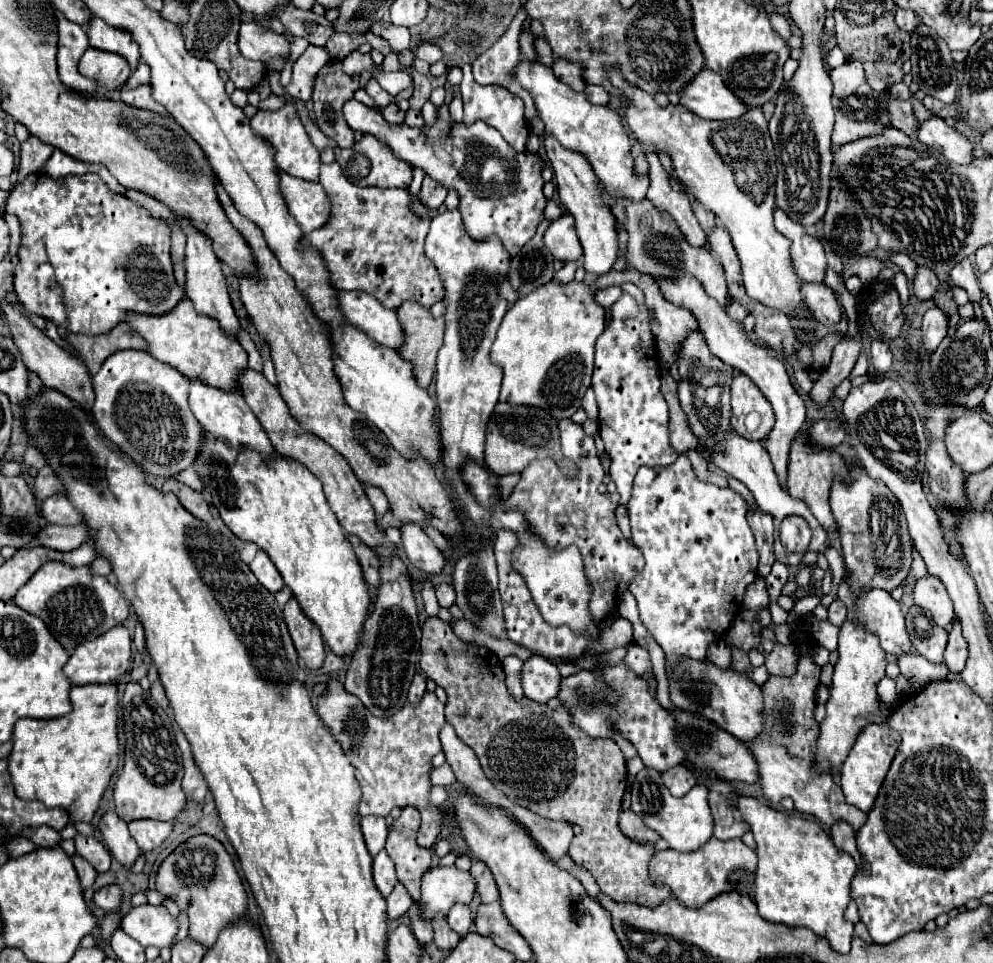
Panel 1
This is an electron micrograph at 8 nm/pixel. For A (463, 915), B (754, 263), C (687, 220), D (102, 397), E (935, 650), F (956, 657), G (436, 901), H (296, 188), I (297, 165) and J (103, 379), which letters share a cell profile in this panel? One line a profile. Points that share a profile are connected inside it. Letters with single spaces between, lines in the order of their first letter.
A
B
C
D J
E
F
G
H
I

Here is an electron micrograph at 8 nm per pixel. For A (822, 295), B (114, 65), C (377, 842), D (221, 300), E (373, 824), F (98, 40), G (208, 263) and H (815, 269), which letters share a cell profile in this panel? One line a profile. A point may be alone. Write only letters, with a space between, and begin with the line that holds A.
A
B
C E
D G
F
H

